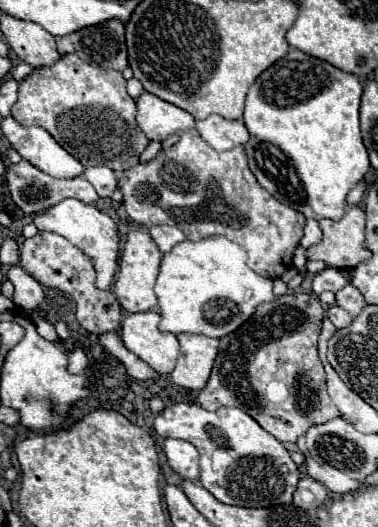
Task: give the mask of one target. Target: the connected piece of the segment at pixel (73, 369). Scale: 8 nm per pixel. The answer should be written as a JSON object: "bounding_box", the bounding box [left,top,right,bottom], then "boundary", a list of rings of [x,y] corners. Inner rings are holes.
{"bounding_box":[68,350,86,374],"boundary":[[[74,350],[70,356],[68,356],[68,372],[70,374],[84,374],[86,370],[86,354],[84,350]]]}

